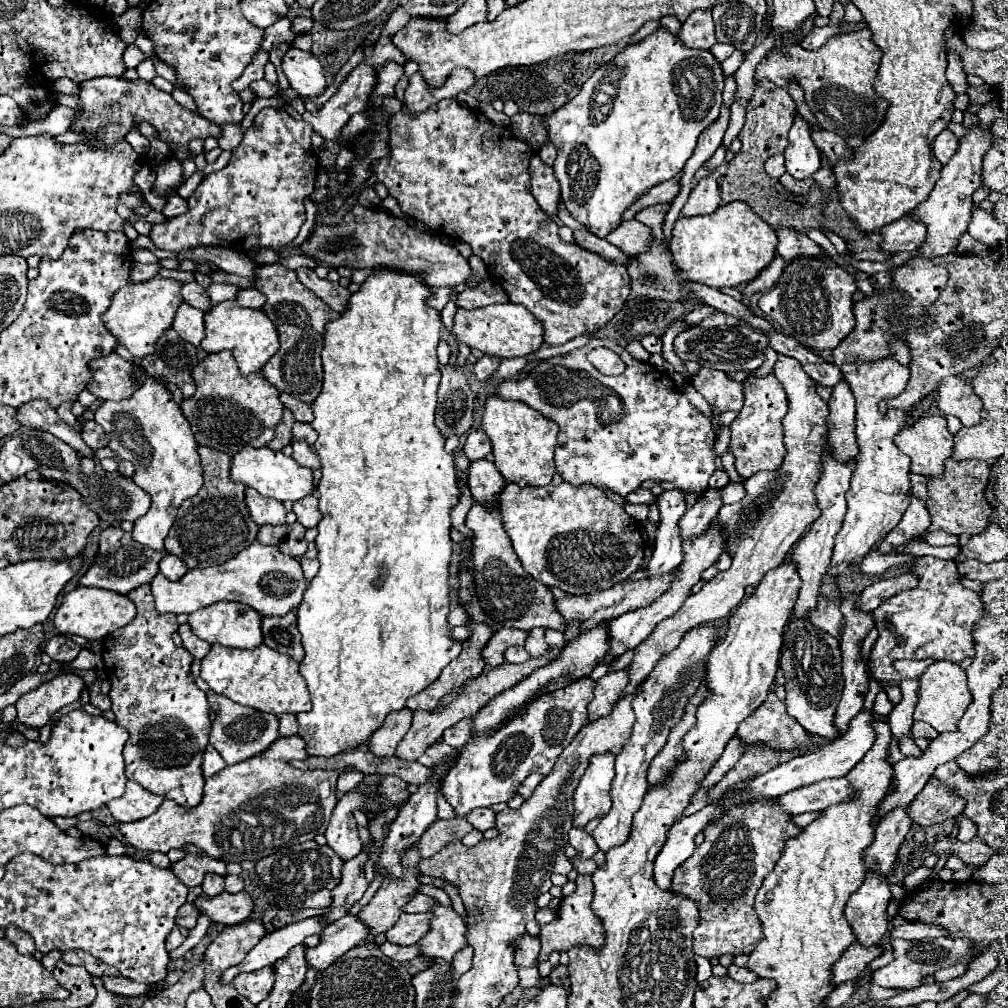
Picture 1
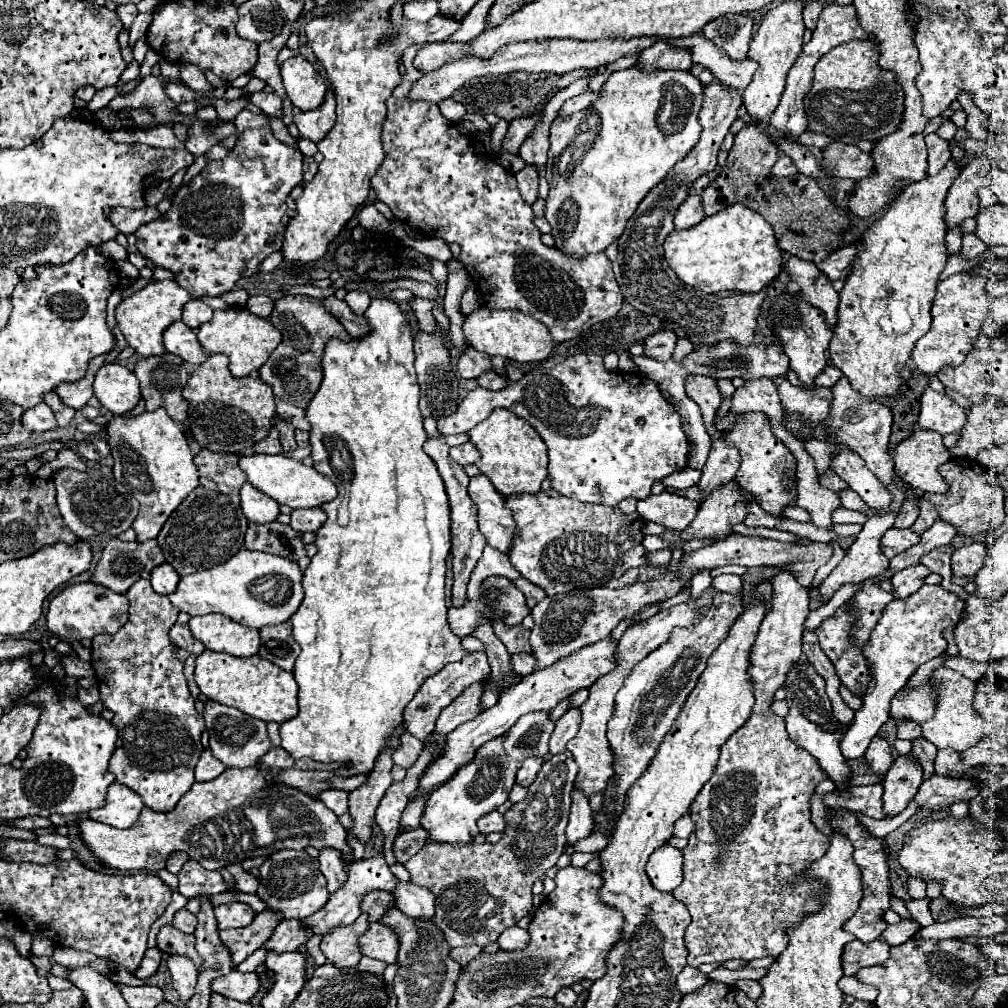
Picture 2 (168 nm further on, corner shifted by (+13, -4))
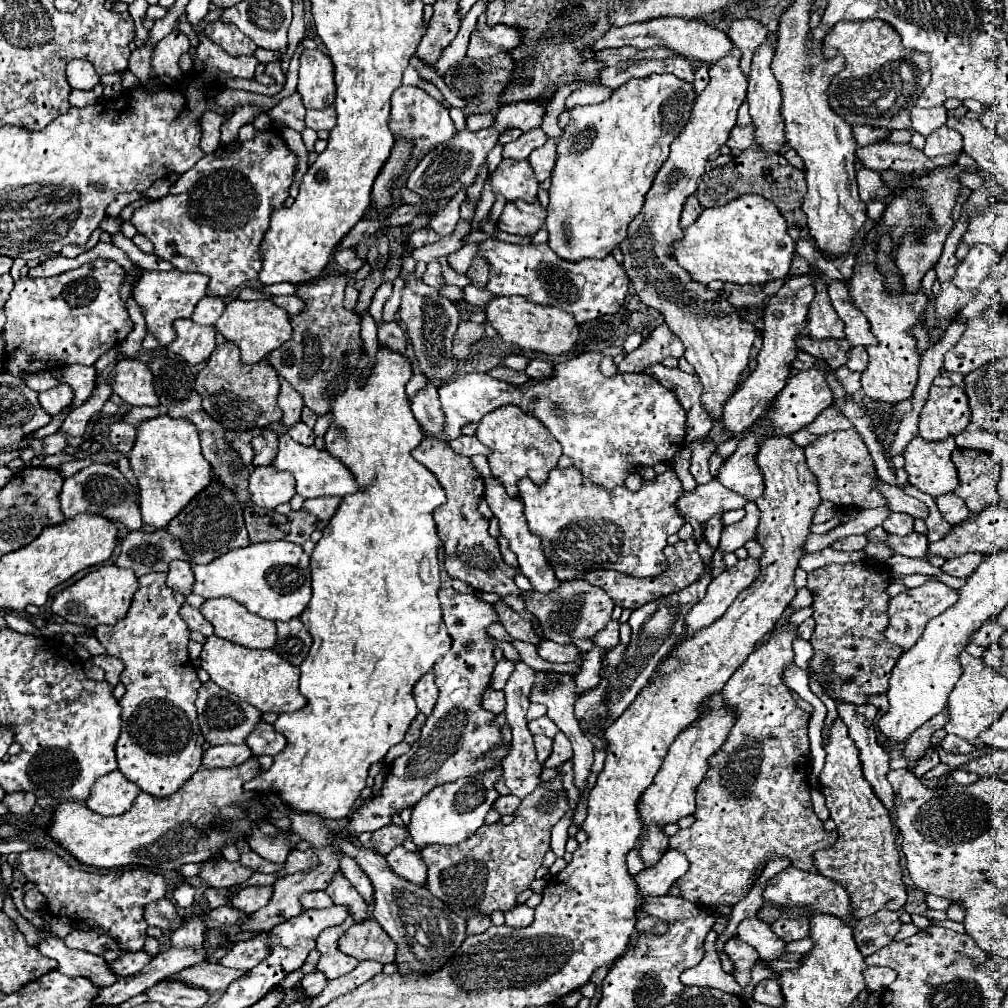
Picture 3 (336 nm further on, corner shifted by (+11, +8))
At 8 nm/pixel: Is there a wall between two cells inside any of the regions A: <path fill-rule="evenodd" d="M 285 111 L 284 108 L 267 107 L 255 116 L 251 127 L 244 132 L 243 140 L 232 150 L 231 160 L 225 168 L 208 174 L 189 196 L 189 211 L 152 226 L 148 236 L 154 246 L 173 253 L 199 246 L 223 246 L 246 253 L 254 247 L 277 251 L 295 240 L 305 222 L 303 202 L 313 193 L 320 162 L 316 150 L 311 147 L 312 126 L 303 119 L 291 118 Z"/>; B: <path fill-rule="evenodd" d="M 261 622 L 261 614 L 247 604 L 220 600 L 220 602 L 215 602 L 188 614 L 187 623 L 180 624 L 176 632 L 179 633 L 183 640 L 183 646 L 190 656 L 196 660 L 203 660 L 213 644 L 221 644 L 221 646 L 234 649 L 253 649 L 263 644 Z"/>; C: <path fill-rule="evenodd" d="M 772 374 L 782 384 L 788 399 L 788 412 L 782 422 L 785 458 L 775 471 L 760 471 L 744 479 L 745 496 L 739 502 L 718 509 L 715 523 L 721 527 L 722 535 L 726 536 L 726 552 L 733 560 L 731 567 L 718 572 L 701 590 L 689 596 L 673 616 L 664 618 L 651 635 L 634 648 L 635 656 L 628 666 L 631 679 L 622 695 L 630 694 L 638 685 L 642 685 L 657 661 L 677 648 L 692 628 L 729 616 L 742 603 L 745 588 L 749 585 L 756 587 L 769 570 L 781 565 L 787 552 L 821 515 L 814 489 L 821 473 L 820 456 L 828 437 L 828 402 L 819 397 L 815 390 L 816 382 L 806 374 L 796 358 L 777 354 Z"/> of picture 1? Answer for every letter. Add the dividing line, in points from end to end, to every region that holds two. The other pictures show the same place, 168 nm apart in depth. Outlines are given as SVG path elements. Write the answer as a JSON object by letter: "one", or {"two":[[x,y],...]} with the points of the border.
{"A":"one","B":{"two":[[186,623],[200,639],[207,641],[211,645]]},"C":"one"}

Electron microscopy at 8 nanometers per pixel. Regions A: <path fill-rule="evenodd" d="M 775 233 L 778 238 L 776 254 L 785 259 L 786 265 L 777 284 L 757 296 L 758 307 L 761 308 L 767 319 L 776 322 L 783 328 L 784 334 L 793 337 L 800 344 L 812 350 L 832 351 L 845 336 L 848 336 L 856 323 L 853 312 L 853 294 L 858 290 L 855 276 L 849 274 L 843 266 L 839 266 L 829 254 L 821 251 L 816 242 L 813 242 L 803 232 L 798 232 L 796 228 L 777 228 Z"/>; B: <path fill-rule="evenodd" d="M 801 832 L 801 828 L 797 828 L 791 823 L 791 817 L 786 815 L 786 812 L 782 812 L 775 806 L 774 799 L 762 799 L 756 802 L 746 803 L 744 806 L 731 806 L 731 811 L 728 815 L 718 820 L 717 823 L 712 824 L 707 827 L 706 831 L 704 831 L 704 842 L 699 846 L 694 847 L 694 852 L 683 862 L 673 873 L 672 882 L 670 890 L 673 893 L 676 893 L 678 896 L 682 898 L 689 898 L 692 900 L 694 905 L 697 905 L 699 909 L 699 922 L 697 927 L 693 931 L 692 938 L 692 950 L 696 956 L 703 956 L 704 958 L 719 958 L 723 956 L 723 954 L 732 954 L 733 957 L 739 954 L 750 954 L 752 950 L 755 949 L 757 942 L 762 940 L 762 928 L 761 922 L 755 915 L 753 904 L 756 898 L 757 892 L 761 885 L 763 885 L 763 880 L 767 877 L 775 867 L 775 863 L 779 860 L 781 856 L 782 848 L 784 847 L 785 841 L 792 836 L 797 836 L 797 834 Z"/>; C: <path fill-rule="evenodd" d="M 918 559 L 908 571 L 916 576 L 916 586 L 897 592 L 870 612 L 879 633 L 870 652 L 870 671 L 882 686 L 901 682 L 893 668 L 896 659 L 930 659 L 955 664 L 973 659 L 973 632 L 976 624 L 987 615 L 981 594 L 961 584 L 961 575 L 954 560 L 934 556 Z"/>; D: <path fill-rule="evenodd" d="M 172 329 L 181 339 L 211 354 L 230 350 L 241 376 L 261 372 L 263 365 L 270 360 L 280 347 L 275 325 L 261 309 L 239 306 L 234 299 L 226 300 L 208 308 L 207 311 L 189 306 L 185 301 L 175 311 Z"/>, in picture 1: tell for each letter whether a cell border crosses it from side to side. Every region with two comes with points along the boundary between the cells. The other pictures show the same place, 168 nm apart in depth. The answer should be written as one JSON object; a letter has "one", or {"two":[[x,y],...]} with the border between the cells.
{"A":{"two":[[821,253],[799,255],[786,263]]},"B":"one","C":"one","D":{"two":[[205,311],[203,315],[204,335],[199,341],[200,345]]}}

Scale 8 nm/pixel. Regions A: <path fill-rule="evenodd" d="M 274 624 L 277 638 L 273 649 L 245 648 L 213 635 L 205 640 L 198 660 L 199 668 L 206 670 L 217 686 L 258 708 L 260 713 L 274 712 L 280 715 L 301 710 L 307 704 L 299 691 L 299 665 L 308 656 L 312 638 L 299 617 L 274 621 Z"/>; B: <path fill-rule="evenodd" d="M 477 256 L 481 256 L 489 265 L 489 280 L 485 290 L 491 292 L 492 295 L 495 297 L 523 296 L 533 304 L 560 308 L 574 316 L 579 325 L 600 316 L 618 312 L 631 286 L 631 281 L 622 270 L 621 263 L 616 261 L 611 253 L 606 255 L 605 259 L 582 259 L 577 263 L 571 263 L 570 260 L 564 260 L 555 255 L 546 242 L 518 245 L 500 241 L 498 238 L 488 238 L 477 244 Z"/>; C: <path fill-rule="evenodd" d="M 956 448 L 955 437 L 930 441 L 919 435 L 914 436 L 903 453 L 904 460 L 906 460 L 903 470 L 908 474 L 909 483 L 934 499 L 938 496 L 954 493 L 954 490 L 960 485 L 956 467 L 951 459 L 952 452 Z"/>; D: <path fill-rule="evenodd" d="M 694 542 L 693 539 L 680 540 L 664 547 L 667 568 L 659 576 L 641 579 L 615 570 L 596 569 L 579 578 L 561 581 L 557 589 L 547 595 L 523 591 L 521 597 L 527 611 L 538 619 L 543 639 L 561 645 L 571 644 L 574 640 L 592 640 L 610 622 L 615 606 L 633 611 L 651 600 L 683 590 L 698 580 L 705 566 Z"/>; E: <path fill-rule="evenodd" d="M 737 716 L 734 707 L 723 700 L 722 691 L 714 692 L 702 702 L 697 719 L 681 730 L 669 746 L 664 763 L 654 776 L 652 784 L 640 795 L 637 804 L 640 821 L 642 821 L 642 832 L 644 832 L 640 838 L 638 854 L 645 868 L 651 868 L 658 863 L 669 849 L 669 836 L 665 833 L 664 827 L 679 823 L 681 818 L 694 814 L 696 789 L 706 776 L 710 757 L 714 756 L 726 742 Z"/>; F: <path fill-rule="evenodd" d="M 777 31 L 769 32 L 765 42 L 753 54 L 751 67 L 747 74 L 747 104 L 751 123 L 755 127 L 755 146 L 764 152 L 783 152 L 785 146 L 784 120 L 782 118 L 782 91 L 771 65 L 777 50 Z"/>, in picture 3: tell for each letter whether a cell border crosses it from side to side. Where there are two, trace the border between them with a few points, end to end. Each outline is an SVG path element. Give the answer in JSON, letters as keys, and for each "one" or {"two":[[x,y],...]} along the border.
{"A":{"two":[[272,650],[285,658],[298,666]]},"B":"one","C":"one","D":{"two":[[582,577],[597,585],[615,605]]},"E":"one","F":"one"}

